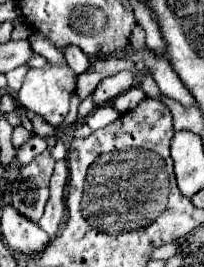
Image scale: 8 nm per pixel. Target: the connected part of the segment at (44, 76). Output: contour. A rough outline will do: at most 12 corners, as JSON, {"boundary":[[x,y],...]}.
{"boundary":[[67,62],[29,70],[17,100],[59,126],[77,78]]}

